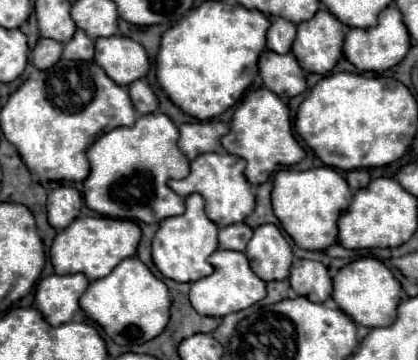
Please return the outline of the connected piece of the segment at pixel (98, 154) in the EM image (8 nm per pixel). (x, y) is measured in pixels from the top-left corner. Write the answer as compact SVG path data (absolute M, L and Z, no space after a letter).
M146 114L130 128L114 128L102 134L86 150L86 156L92 170L84 180L84 200L90 210L106 218L140 220L146 224L184 214L184 200L168 188L168 180L186 178L190 162L178 150L178 128L166 114Z

